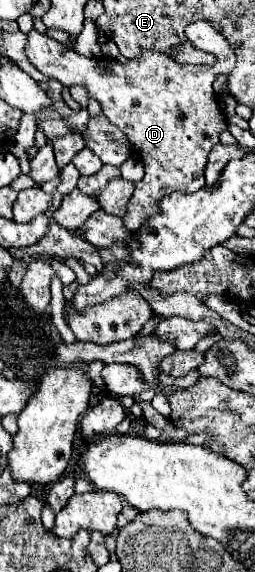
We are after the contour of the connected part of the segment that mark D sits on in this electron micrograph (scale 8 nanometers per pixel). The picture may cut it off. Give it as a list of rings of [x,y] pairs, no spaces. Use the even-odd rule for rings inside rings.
[[[206,20],[192,22],[194,36],[214,36],[216,38],[216,54],[218,54],[218,66],[190,66],[190,64],[176,64],[172,62],[164,52],[156,50],[144,50],[142,56],[128,60],[126,64],[120,64],[112,58],[86,58],[76,54],[74,50],[64,50],[64,46],[58,40],[52,40],[48,34],[30,30],[28,32],[28,44],[26,44],[26,56],[28,60],[46,76],[56,78],[66,88],[72,84],[82,84],[88,88],[90,98],[96,98],[102,106],[102,112],[108,116],[112,124],[116,124],[128,138],[134,148],[134,152],[144,160],[146,174],[140,182],[136,182],[136,190],[128,202],[128,212],[124,216],[124,224],[128,230],[136,232],[152,214],[158,212],[160,198],[172,194],[172,192],[196,192],[202,186],[202,172],[206,168],[208,152],[218,144],[220,132],[226,130],[228,118],[224,116],[218,96],[212,90],[212,82],[218,74],[226,74],[236,64],[236,54],[230,50],[228,40],[214,30],[214,26]]]

